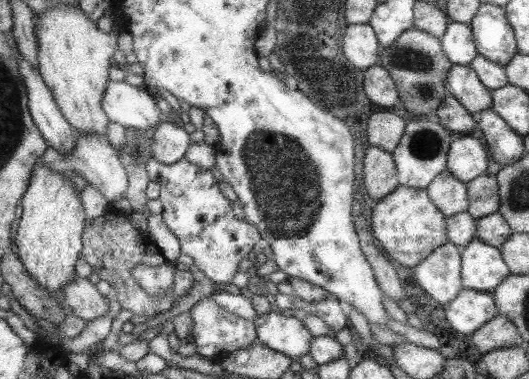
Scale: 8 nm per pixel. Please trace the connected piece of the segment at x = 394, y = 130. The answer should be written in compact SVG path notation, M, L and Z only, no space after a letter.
M378 112L368 124L368 140L372 146L392 152L402 142L405 134L406 118L400 118L392 112Z

